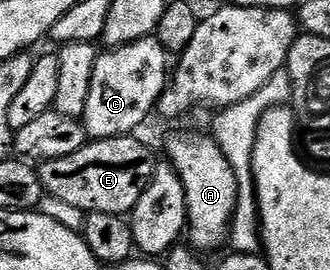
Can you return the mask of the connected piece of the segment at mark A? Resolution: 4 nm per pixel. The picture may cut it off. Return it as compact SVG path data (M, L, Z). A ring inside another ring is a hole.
M173 130L165 138L165 154L168 161L175 168L179 180L183 180L183 190L187 196L187 238L198 251L205 252L208 246L217 246L226 241L229 227L233 220L233 213L237 207L237 181L235 172L231 172L231 164L227 156L223 156L223 148L213 139L212 133L201 130Z

